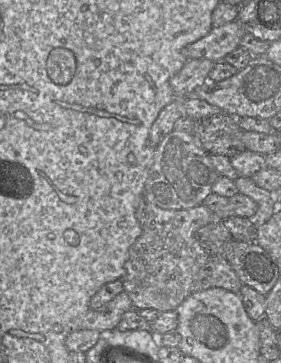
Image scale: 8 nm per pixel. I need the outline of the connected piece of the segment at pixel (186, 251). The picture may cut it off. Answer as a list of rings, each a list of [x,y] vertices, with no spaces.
[[[143,194],[136,209],[142,233],[129,251],[122,277],[123,289],[133,309],[155,309],[159,312],[176,308],[193,292],[193,281],[209,254],[195,238],[195,232],[215,220],[215,214],[200,204],[189,209],[163,209]]]

